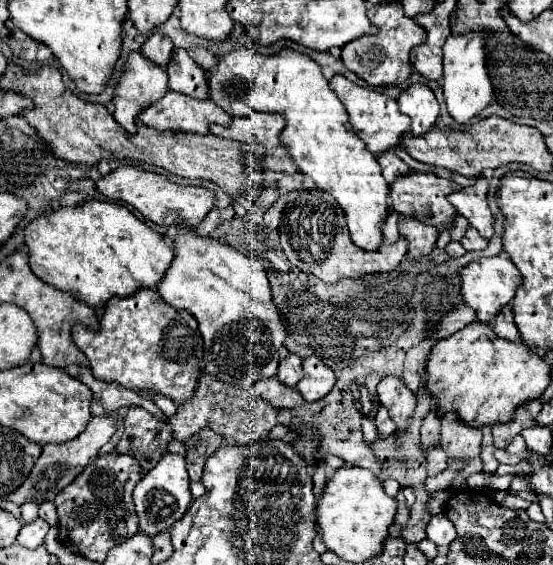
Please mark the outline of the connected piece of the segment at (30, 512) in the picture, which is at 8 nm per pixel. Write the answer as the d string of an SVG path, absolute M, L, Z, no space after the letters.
M36 500L24 502L24 504L22 504L22 522L26 524L26 522L34 520L36 516L38 516L38 502L36 502Z

